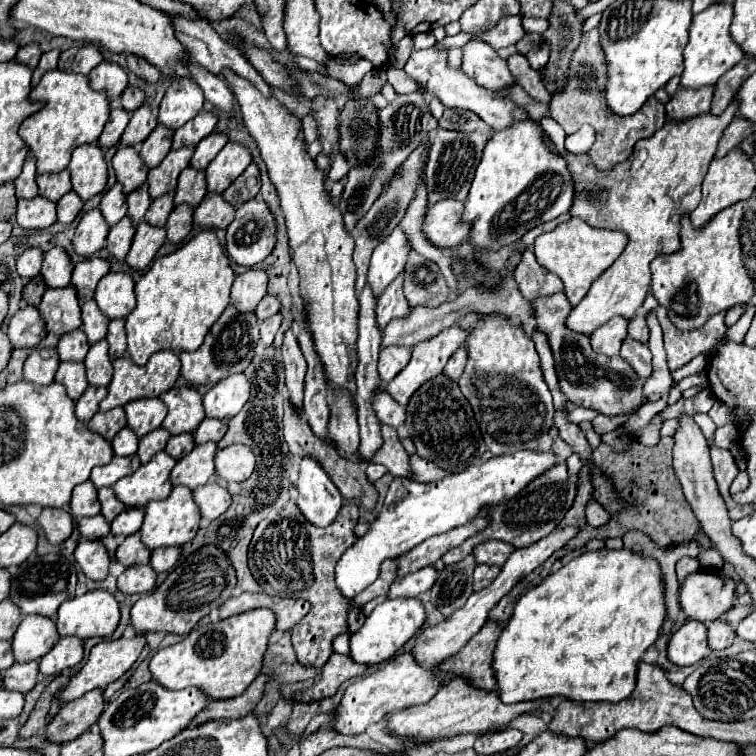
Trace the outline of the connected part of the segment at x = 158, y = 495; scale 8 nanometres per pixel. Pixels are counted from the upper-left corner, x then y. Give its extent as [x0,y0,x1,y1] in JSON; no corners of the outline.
[114,450,176,506]

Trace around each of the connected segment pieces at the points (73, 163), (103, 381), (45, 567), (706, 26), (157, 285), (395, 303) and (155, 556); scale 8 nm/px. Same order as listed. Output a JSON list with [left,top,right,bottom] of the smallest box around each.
[[68,144,108,200],[84,340,114,386],[10,554,76,618],[680,4,744,88],[126,230,234,366],[376,276,410,330],[150,546,182,572]]

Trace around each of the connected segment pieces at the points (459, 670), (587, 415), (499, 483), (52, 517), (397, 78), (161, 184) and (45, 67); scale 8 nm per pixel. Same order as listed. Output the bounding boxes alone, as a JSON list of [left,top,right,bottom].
[[436,622,502,692],[568,406,598,424],[336,450,556,600],[38,508,74,544],[386,67,424,94],[148,146,194,198],[32,50,60,86]]

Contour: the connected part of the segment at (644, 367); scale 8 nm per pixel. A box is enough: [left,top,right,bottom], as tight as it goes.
[622,336,652,378]

